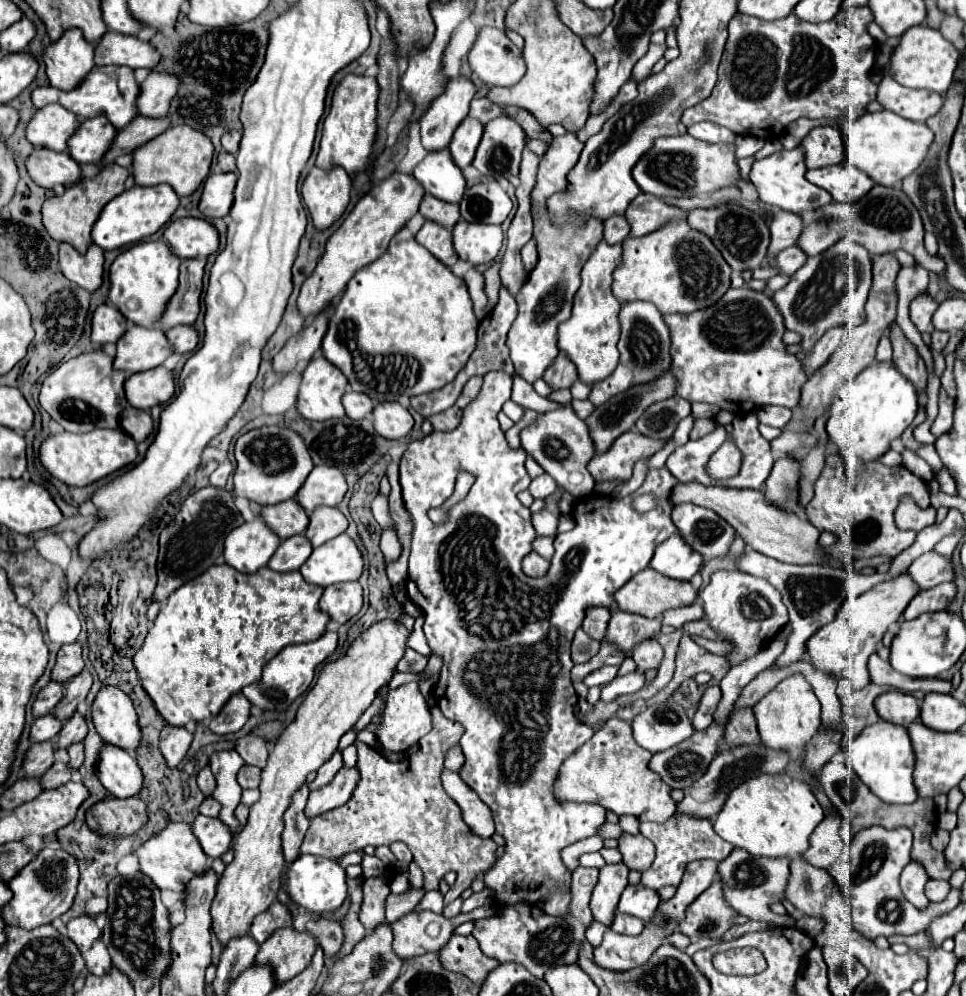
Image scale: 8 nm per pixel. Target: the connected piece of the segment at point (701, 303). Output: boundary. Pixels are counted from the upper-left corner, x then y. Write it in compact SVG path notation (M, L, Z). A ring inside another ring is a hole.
M686 219L668 221L644 237L628 237L622 263L614 271L612 291L620 301L650 301L660 313L692 313L710 307L730 287L730 265L708 235L692 229Z

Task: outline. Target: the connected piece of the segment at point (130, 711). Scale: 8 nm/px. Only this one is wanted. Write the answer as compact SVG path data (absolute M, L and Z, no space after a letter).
M102 685L92 703L92 723L104 741L126 751L134 751L140 743L134 705L130 697L116 687Z

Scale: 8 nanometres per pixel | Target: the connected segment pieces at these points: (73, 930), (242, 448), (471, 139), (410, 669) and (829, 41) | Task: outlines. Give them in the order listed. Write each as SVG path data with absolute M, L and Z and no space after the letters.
M76 917L76 919L68 921L66 927L68 927L68 937L76 943L76 947L82 953L86 953L92 947L94 939L98 939L102 933L92 917Z
M270 425L252 429L238 437L234 453L236 453L234 493L260 505L274 505L292 499L314 467L302 437L288 427Z
M466 117L464 123L460 123L460 127L456 129L454 137L452 137L452 143L450 143L450 153L452 153L452 159L454 163L464 169L468 167L472 161L474 161L474 153L478 149L478 143L482 139L482 123L472 119L472 117Z
M406 649L406 655L400 659L396 669L406 671L406 673L418 673L418 671L422 671L426 667L426 663L428 663L426 655L420 655L414 649Z
M868 5L842 9L832 21L826 23L804 23L794 13L778 21L762 21L750 15L736 13L728 25L728 43L726 57L722 57L722 71L718 71L718 83L712 95L698 105L690 107L682 115L682 123L686 127L712 121L728 127L736 135L754 135L760 139L772 139L780 133L788 123L808 117L808 119L832 119L844 121L848 113L848 97L846 97L846 79L848 77L864 77L864 113L870 101L876 99L878 85L870 79L870 71L876 63L876 41L868 33L868 25L874 21Z

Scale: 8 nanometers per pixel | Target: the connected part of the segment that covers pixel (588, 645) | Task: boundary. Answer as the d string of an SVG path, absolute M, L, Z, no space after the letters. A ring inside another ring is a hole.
M580 627L580 629L576 631L576 635L574 635L572 641L572 659L574 659L574 661L588 661L588 659L594 657L598 651L600 651L600 641L588 637L588 635L584 633L584 629Z

